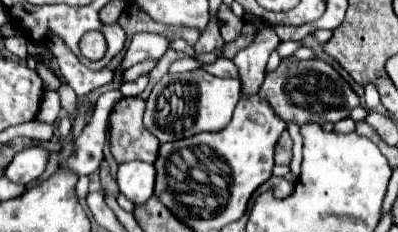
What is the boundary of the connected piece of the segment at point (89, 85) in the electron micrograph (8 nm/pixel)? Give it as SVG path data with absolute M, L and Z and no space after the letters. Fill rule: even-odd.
M50 38L46 42L46 46L54 52L54 56L58 60L58 66L62 70L62 76L66 78L66 82L70 82L70 86L74 88L74 92L78 96L84 96L84 94L92 92L94 88L114 80L114 72L108 70L108 68L104 68L100 72L92 72L86 66L82 66L78 62L78 58L58 38Z

